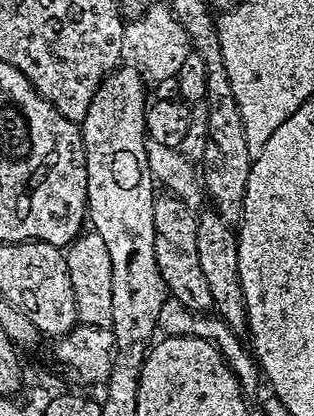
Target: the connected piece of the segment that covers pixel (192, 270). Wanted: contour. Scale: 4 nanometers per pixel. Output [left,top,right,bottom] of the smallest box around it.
[153,194,213,314]

